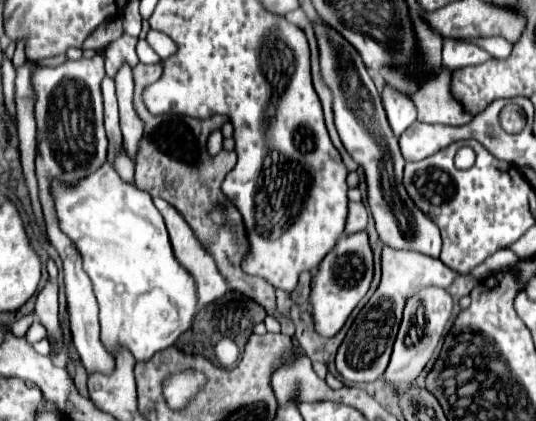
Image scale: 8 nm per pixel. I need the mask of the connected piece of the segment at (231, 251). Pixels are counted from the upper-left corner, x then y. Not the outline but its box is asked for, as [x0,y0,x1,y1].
[133,63,281,321]

